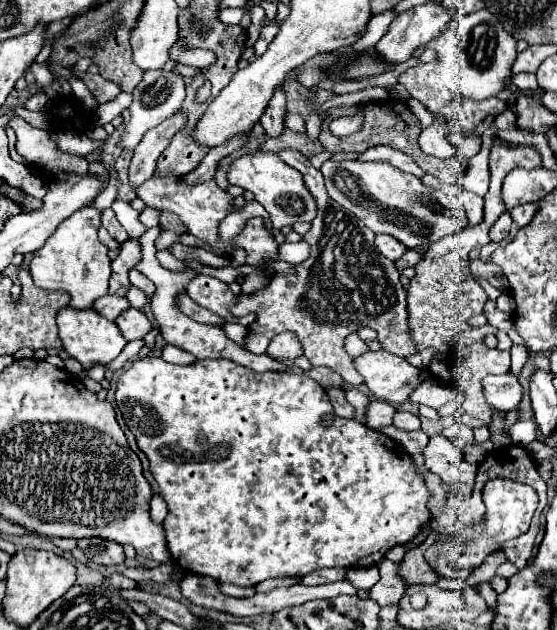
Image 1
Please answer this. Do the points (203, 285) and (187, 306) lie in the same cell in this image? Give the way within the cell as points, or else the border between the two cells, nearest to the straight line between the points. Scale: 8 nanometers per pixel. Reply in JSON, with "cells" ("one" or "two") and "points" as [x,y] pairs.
{"cells":"two","points":[[185,291],[196,304],[199,304],[202,308],[214,311],[214,314],[225,319],[225,323]]}

